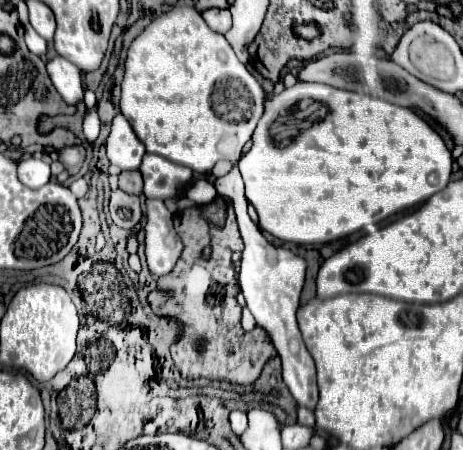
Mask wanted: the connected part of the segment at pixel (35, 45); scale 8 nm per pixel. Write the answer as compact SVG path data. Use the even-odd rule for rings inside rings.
M29 24L25 26L25 42L27 42L27 48L37 56L43 56L47 52L47 42Z

